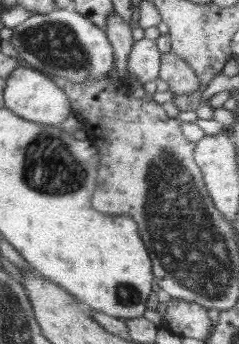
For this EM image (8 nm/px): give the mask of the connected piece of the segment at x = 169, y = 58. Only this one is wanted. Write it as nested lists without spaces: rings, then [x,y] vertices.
[[[172,52],[161,53],[159,78],[166,81],[169,90],[176,95],[189,94],[200,87],[195,71]]]

